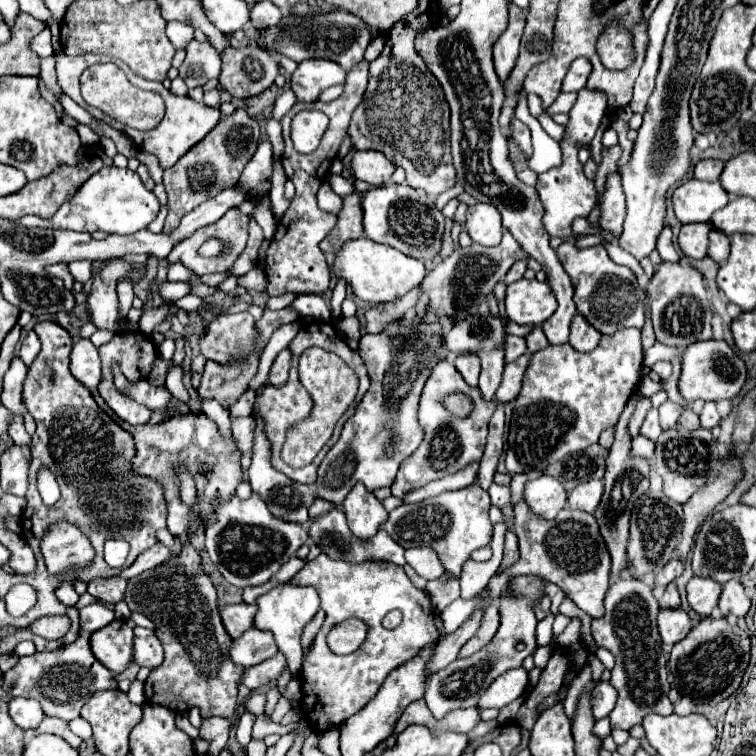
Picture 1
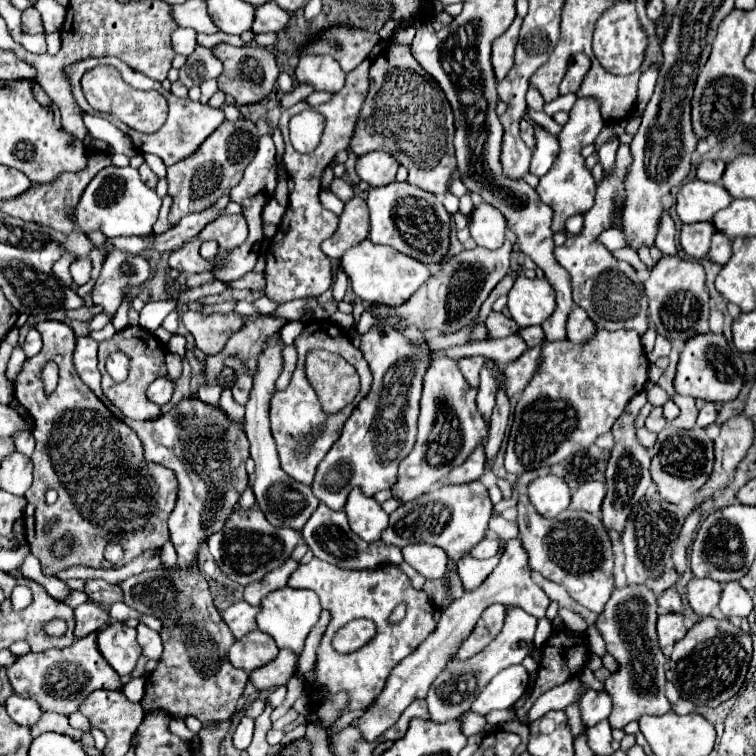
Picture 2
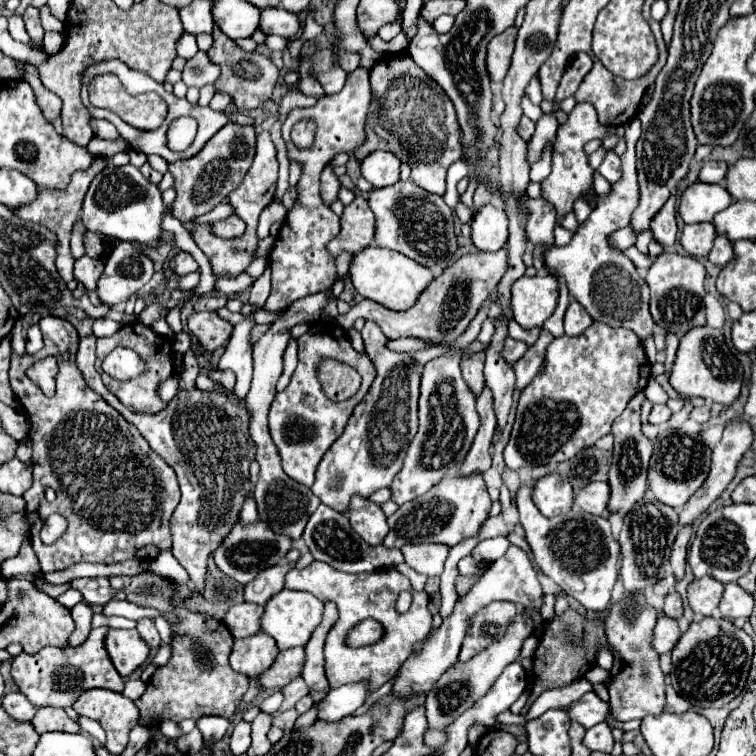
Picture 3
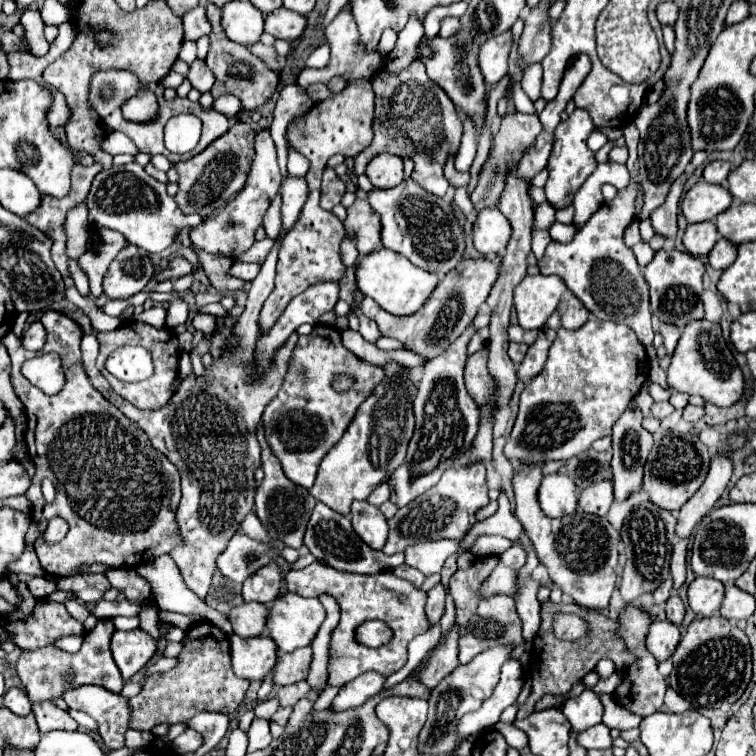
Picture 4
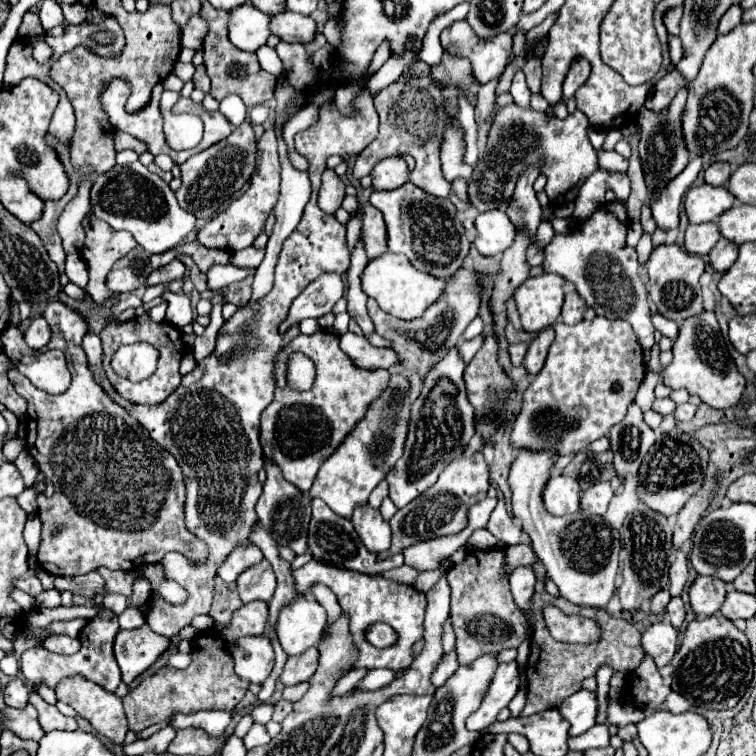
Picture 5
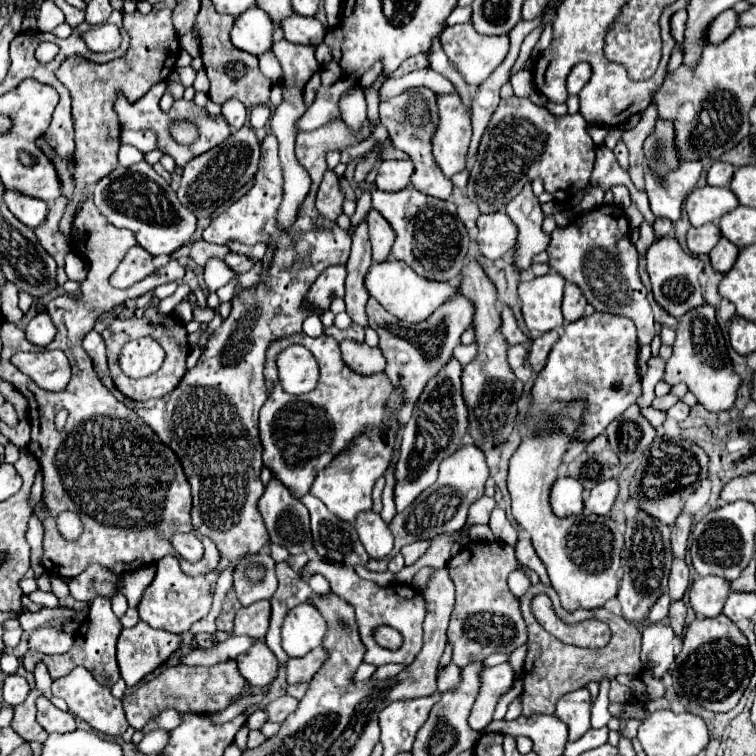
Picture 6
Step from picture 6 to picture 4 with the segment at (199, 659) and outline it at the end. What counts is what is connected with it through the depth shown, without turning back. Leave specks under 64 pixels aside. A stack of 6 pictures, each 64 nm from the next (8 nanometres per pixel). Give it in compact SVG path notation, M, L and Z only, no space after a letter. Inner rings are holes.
M163 657L160 660L158 660L155 664L148 667L146 671L146 677L154 673L166 672L174 668L174 666L176 666L177 664L178 664L178 659L176 657L174 658L164 658Z

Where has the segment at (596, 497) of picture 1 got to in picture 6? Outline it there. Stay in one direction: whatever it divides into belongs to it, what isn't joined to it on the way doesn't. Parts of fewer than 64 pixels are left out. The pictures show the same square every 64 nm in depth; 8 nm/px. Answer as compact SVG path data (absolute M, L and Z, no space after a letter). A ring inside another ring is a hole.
M616 480L600 482L600 484L596 484L596 486L588 492L588 496L586 496L586 500L584 500L584 508L586 508L586 512L604 516L604 514L610 512L616 496L618 496L618 484L616 484Z

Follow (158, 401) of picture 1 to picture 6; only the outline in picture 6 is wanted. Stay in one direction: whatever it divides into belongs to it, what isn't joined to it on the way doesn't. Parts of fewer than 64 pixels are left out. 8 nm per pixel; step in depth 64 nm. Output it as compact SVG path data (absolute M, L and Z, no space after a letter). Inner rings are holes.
M138 338L120 350L120 368L126 376L144 378L154 374L164 362L164 350L152 338Z

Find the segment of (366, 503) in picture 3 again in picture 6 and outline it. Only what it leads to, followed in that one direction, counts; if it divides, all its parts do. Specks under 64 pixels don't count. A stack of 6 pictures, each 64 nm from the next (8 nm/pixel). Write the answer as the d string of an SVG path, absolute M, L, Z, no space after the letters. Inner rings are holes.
M368 510L368 512L360 512L360 516L356 516L356 524L354 524L366 552L372 558L382 558L386 554L390 554L392 550L392 532L388 528L388 524L380 518L380 514Z

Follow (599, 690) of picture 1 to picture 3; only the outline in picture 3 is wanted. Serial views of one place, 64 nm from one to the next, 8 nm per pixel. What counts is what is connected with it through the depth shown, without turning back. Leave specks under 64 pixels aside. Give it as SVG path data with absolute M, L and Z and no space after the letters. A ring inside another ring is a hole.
M588 692L568 708L568 716L580 722L584 728L592 728L598 722L604 722L604 718L608 716L608 710L610 710L608 702L598 698L596 692Z

